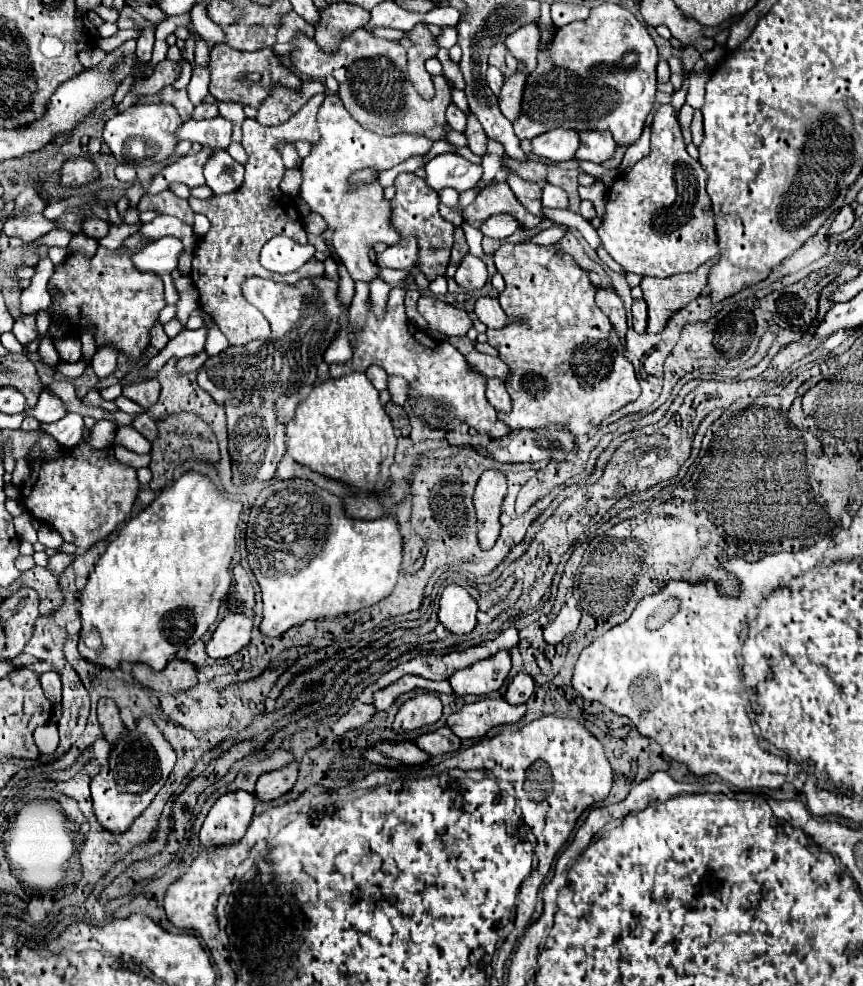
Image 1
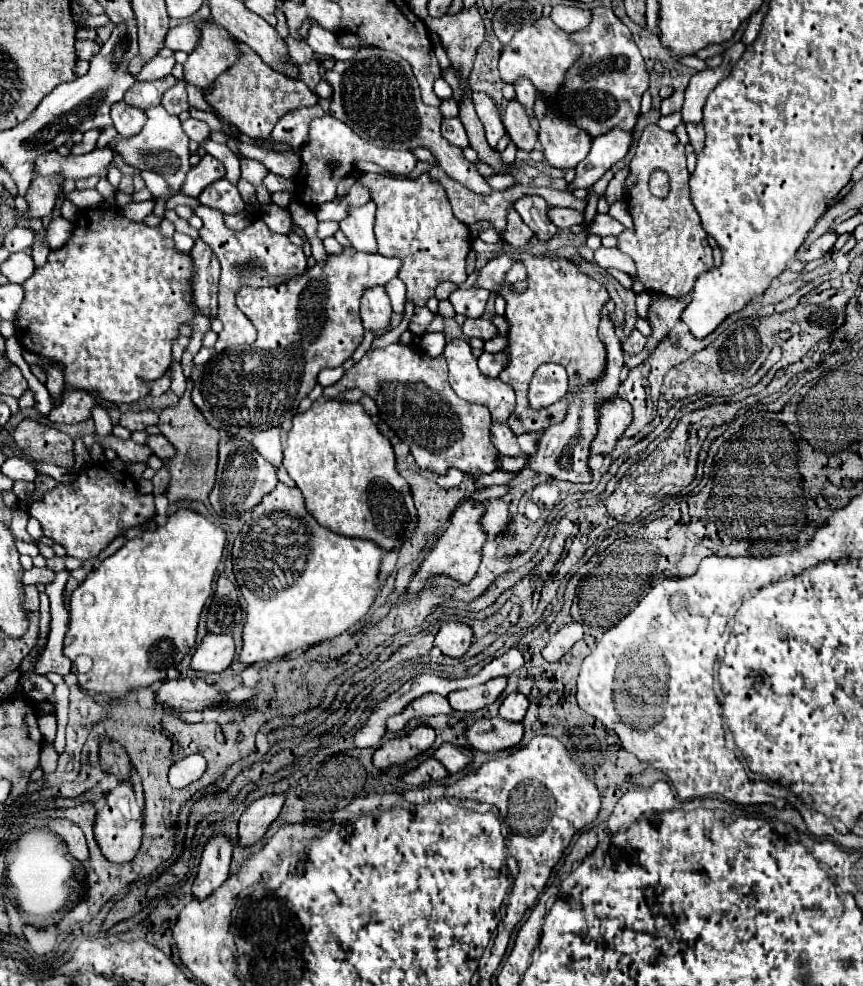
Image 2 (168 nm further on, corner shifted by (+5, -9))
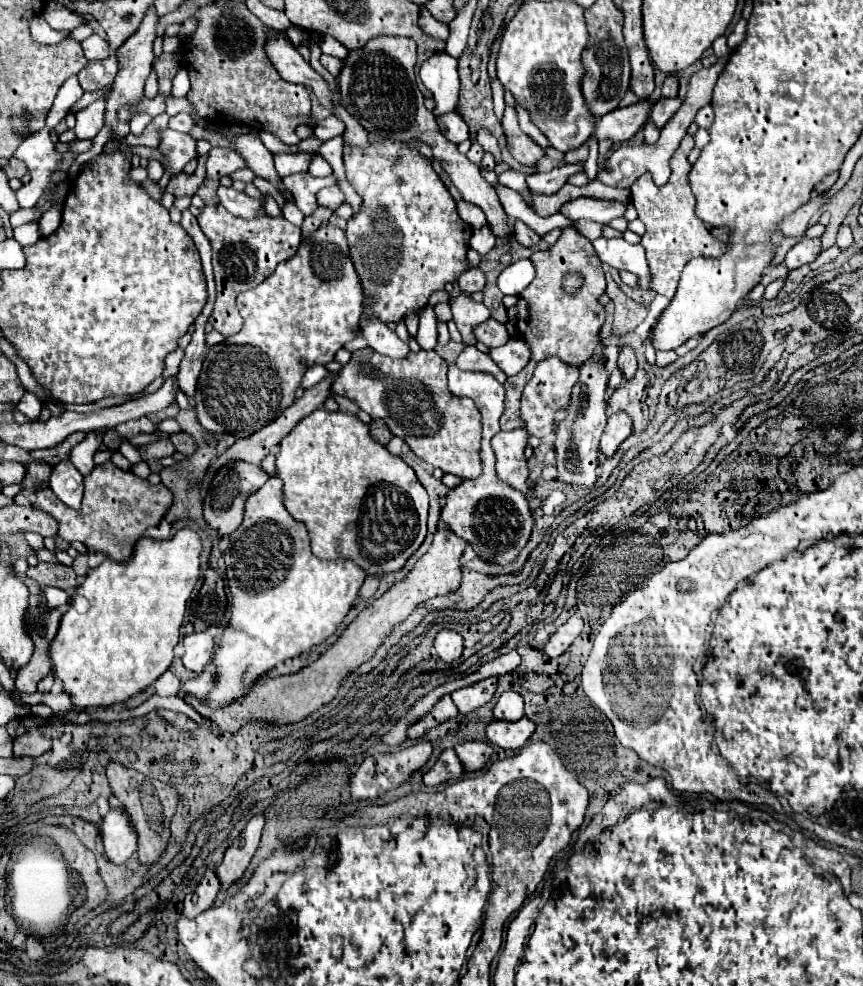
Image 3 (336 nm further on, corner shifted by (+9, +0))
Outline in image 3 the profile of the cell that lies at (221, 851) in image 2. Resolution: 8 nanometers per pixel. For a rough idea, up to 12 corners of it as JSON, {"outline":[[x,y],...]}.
{"outline":[[206,868],[198,886],[186,894],[188,918],[204,912],[220,890],[214,868]]}

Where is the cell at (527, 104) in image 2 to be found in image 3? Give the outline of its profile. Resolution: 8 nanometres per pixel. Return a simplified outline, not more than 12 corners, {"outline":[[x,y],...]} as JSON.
{"outline":[[516,102],[520,128],[542,148],[548,146],[546,136],[532,124],[528,112]]}

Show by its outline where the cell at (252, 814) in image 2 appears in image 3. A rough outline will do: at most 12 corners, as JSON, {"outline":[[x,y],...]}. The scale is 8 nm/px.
{"outline":[[252,816],[228,846],[216,874],[224,886],[248,868],[260,842],[264,816]]}

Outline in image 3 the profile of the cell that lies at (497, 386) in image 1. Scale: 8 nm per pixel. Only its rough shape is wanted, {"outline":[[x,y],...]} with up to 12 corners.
{"outline":[[528,432],[492,438],[498,478],[532,496],[524,460]]}

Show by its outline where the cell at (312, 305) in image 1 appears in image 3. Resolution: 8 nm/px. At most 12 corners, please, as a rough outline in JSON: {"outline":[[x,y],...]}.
{"outline":[[330,224],[236,298],[200,426],[244,438],[360,334],[364,288]]}

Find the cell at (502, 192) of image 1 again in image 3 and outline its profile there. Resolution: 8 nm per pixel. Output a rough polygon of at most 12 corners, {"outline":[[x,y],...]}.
{"outline":[[522,220],[514,222],[514,238],[522,246],[540,242],[532,228]]}

